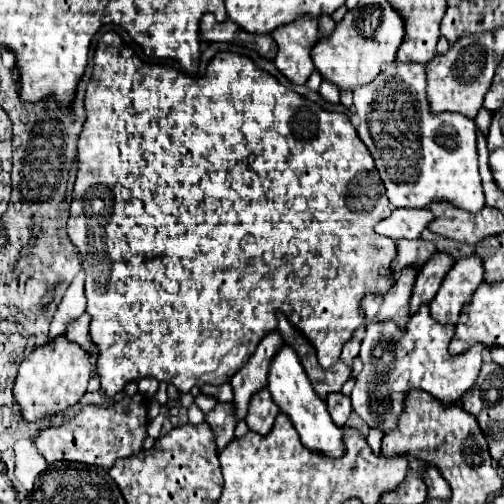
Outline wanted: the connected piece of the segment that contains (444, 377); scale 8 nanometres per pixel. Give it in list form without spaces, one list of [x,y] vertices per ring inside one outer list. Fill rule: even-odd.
[[[422,303],[420,309],[410,317],[406,329],[400,329],[394,321],[376,321],[376,325],[366,325],[360,349],[364,367],[356,377],[356,385],[350,395],[354,411],[370,427],[388,431],[394,429],[396,419],[402,413],[402,399],[410,389],[424,389],[444,405],[458,401],[478,377],[484,345],[474,345],[468,349],[468,353],[452,355],[448,351],[452,335],[454,327],[438,323],[430,315],[430,307],[426,303]]]

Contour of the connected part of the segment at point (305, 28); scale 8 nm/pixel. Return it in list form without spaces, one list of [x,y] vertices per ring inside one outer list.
[[[300,17],[300,21],[292,21],[292,25],[280,25],[280,29],[272,33],[278,43],[276,67],[292,83],[306,83],[314,71],[310,57],[312,45],[332,33],[334,27],[332,17],[320,17],[320,21],[316,21],[316,17]]]

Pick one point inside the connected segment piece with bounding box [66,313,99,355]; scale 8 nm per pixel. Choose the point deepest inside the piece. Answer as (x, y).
(78, 332)

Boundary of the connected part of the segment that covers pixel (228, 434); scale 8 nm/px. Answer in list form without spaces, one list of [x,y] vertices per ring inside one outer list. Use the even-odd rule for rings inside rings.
[[[218,403],[210,413],[206,413],[206,423],[216,435],[218,451],[222,451],[234,439],[234,427],[238,423],[234,403]]]

